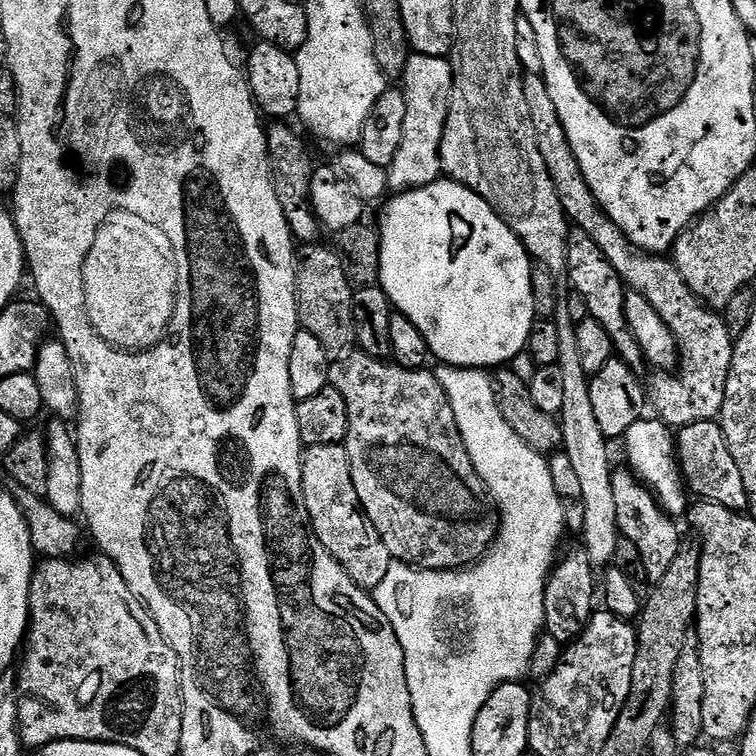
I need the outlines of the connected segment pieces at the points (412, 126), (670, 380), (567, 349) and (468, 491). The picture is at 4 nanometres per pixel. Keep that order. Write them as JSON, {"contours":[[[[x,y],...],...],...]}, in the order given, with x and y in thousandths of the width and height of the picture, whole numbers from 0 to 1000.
{"contours":[[[[541,73],[532,102],[532,120],[537,130],[532,193],[526,193],[521,214],[512,222],[513,247],[524,257],[537,254],[541,249],[561,249],[583,237],[582,193],[593,155],[593,132],[598,127],[597,78],[586,74]]],[[[694,99],[693,123],[696,146],[701,146],[701,161],[706,167],[706,183],[712,183],[712,200],[722,213],[722,225],[728,225],[728,235],[733,241],[733,251],[738,251],[738,267],[743,267],[746,284],[761,300],[769,302],[776,312],[786,315],[786,320],[791,320],[791,331],[802,336],[802,347],[807,347],[807,352],[817,357],[835,385],[847,389],[869,411],[872,421],[885,433],[894,450],[899,493],[896,497],[868,495],[862,504],[856,504],[854,529],[861,544],[864,540],[868,544],[864,546],[890,569],[906,566],[918,558],[947,556],[960,526],[960,500],[968,483],[971,459],[971,447],[958,430],[956,417],[934,406],[915,388],[913,378],[902,373],[902,362],[897,362],[888,343],[873,336],[848,333],[832,321],[817,304],[817,299],[812,299],[810,290],[786,262],[765,220],[765,212],[754,198],[743,156],[738,156],[738,144],[728,131],[728,119],[718,99]]],[[[741,405],[733,419],[738,431],[738,479],[735,483],[743,489],[743,542],[738,552],[743,579],[745,598],[754,606],[759,616],[759,627],[765,631],[765,644],[770,648],[770,685],[772,702],[770,722],[786,749],[804,749],[813,742],[815,724],[823,713],[817,696],[817,673],[812,665],[812,638],[810,626],[812,612],[804,604],[807,585],[796,574],[791,563],[786,541],[780,533],[780,493],[770,484],[770,468],[765,463],[762,446],[763,430],[757,427],[754,415]]],[[[471,463],[440,480],[437,508],[458,526],[458,542],[463,548],[460,577],[454,589],[463,606],[474,664],[500,701],[503,714],[511,717],[520,742],[581,757],[616,751],[639,741],[642,730],[656,716],[659,683],[648,675],[646,648],[632,622],[627,622],[622,601],[616,601],[606,558],[601,558],[601,542],[595,542],[590,516],[585,516],[575,491],[544,492],[521,479],[496,476]]]]}

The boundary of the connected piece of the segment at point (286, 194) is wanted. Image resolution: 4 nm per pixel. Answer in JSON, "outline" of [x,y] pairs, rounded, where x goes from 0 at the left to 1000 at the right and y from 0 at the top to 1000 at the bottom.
{"outline":[[[360,161],[353,165],[354,177],[354,224],[360,228],[360,245],[362,257],[368,257],[368,267],[373,272],[373,283],[378,283],[378,294],[386,306],[388,319],[398,324],[417,323],[425,316],[426,303],[423,291],[413,276],[410,246],[415,216],[402,185],[386,169],[380,169],[380,163]]]}

